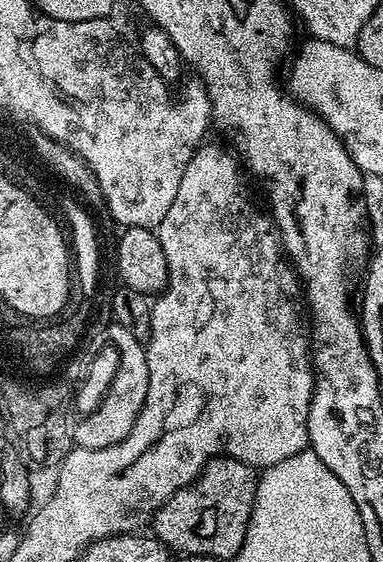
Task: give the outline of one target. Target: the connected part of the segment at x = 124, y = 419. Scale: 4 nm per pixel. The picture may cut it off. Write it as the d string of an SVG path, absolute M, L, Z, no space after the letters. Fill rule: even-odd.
M116 322L109 324L108 343L117 349L119 366L115 370L112 382L99 406L91 414L78 419L75 430L71 433L71 440L78 448L87 450L103 450L103 446L115 446L131 434L131 426L135 426L135 418L143 410L143 402L147 402L147 354L145 344L131 330L123 330Z

